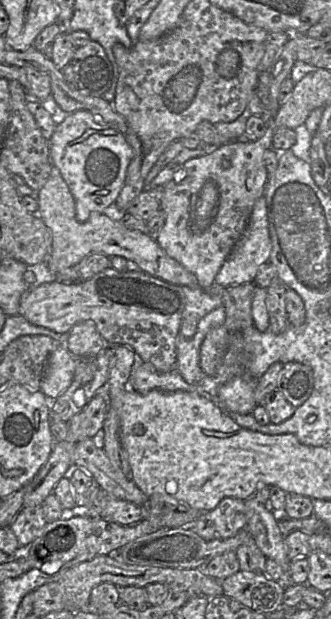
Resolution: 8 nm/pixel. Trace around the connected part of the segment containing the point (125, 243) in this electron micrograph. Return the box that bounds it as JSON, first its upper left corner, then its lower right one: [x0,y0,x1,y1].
[35,165,199,288]

